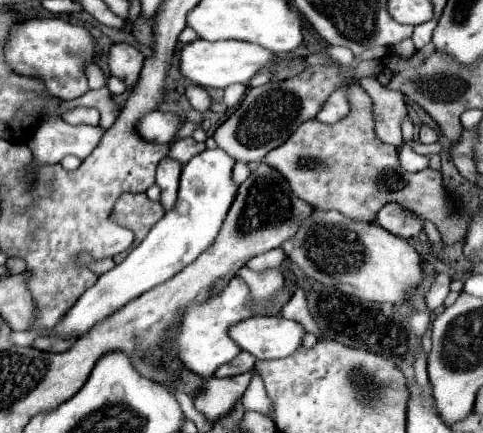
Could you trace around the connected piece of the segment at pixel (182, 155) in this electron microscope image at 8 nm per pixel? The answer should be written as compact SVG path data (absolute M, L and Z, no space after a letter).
M186 137L186 139L176 141L176 143L170 147L170 153L168 153L168 155L170 155L172 159L180 161L180 163L188 163L190 157L202 153L204 149L206 149L204 143L198 143L198 141L194 141L192 137Z

